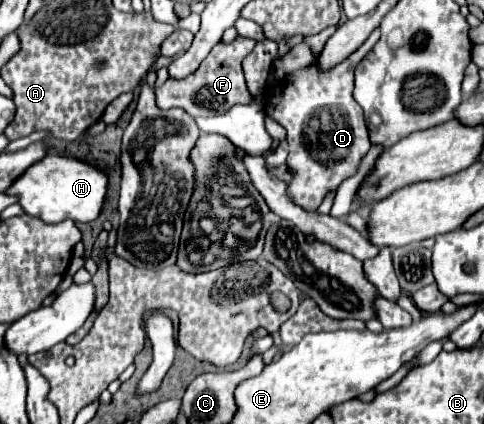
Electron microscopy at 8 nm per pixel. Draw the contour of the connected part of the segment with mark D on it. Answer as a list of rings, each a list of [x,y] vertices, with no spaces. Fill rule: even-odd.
[[[377,27],[355,53],[351,53],[343,63],[339,63],[337,67],[333,67],[327,73],[319,73],[317,67],[299,69],[299,71],[293,71],[291,75],[287,75],[287,81],[289,81],[287,85],[267,87],[267,91],[265,91],[267,115],[273,117],[277,123],[281,123],[287,129],[287,141],[289,141],[287,165],[289,165],[289,171],[293,173],[293,181],[289,183],[289,195],[293,197],[295,203],[299,203],[301,207],[305,207],[309,211],[317,209],[321,205],[327,191],[337,189],[343,179],[347,179],[355,173],[361,157],[371,147],[363,111],[361,111],[359,103],[355,103],[351,93],[353,93],[353,71],[355,71],[357,63],[373,49],[373,45],[379,41],[379,37],[381,37],[381,29]]]

